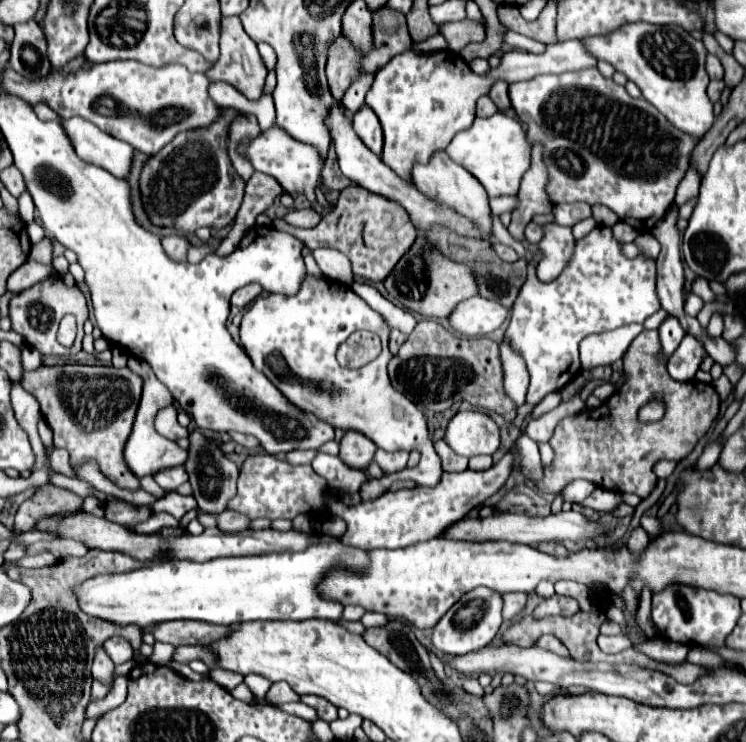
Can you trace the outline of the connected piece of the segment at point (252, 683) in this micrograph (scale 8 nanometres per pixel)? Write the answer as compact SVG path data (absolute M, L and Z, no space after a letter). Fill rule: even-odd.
M248 675L248 677L244 677L244 683L246 683L248 689L254 693L256 699L264 699L266 693L268 693L268 689L270 689L268 681L266 681L264 677L258 677L258 675Z

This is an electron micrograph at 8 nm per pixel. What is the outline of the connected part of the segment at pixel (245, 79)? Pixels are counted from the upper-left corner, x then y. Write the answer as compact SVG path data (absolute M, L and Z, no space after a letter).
M236 15L222 17L220 19L220 31L220 57L206 71L206 77L212 81L226 81L226 83L234 85L248 99L258 99L262 95L262 87L264 87L264 79L266 79L266 67L264 67L264 63L260 63L256 43L246 35L246 31L244 31L244 27Z

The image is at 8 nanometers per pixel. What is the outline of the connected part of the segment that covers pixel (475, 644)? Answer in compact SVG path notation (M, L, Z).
M476 587L468 591L458 603L454 603L452 609L440 619L440 623L434 627L432 643L436 649L444 653L466 655L486 647L498 633L500 625L502 625L502 595L488 587Z

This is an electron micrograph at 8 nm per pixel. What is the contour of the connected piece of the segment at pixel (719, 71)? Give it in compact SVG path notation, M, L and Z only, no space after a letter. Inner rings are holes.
M708 55L708 59L706 59L706 71L708 71L710 79L722 79L724 77L724 67L718 61L718 57L714 57L714 55Z

